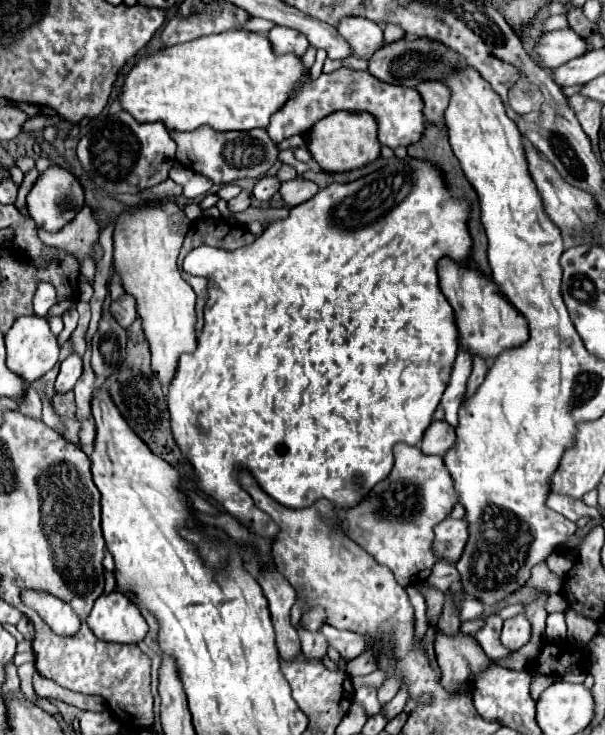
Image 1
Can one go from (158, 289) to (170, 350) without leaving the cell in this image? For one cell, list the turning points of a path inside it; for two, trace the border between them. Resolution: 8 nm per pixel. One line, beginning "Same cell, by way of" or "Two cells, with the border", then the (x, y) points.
Same cell, by way of (169, 319)

